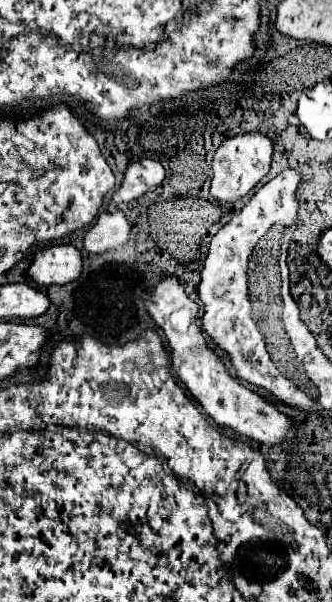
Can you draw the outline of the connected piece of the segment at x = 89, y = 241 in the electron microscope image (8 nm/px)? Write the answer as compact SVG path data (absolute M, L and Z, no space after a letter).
M104 212L98 216L96 224L84 236L84 248L94 254L104 254L128 244L132 236L132 226L122 212Z

